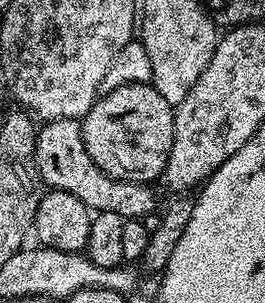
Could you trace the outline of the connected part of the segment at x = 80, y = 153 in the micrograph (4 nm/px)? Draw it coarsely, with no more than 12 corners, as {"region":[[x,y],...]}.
{"region":[[75,119],[44,123],[36,164],[48,189],[93,212],[144,219],[148,184],[95,165]]}

